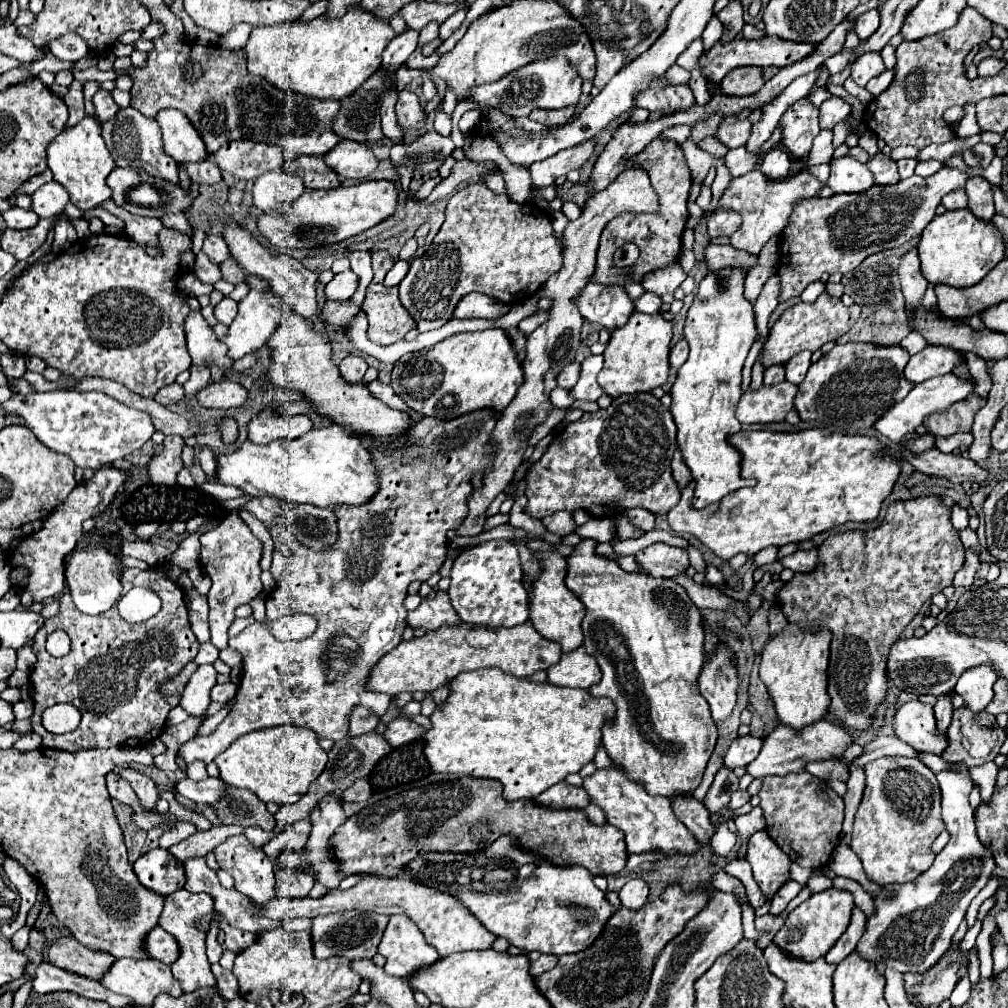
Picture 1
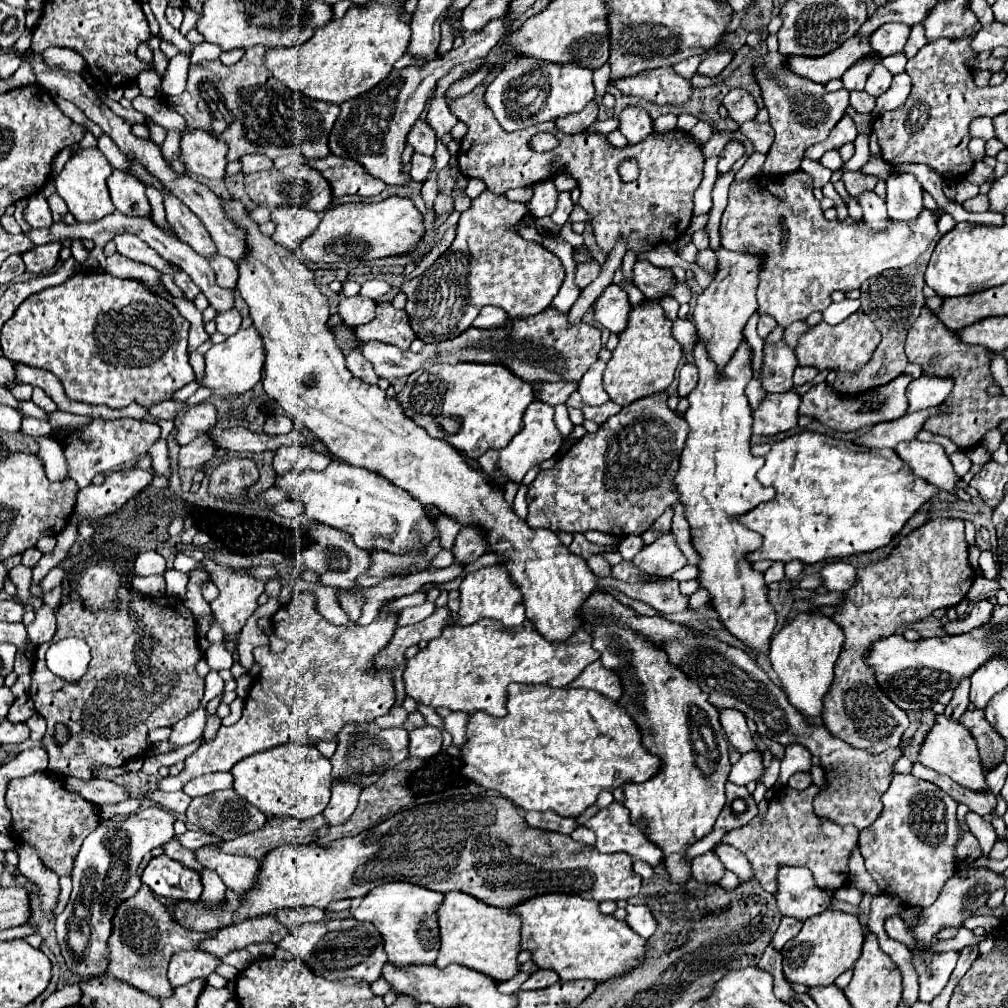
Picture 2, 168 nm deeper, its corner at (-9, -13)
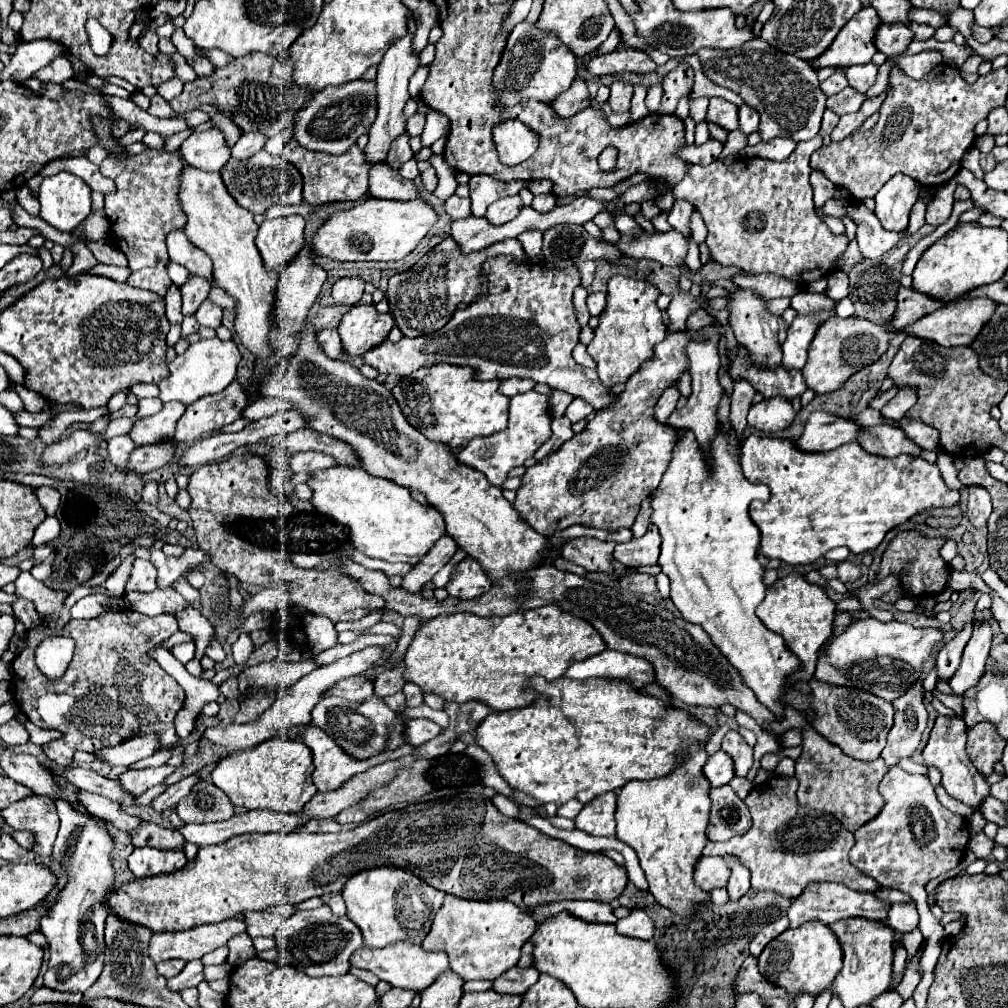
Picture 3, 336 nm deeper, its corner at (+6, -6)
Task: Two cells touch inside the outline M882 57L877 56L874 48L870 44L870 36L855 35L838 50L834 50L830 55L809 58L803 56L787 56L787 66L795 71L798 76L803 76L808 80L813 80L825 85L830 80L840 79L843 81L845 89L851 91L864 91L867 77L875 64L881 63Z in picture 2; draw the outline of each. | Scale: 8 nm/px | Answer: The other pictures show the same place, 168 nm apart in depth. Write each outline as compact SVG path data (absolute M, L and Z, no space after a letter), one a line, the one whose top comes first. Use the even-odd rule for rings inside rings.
M855 35L830 55L816 58L787 56L787 66L798 76L825 85L830 80L841 79L860 60L876 56L870 36Z
M870 57L868 59L860 60L854 67L849 68L846 74L840 79L843 81L845 89L849 93L851 91L864 91L867 77L875 64L881 63L882 57Z

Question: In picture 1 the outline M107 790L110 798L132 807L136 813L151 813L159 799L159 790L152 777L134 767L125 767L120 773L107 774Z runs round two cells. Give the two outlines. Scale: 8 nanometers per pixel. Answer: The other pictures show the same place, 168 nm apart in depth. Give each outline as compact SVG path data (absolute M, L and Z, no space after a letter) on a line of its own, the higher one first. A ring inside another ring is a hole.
M125 767L119 774L134 789L138 799L140 799L140 804L147 810L154 810L155 803L159 799L159 790L154 779L148 777L144 771L138 771L134 767Z
M116 771L108 772L106 780L110 798L129 805L136 813L151 813L151 810L147 810L140 804L140 799L138 799L138 795L136 795L134 789L132 789L130 784L128 784L120 774L116 773Z

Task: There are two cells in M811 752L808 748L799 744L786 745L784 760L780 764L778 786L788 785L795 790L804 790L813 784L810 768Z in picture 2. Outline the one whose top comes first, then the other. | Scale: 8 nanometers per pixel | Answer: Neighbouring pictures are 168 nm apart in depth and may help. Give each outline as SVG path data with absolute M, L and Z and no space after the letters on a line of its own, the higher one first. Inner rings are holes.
M799 744L786 745L784 760L780 764L781 771L778 783L774 786L778 788L778 786L788 785L789 778L796 772L810 772L811 756L811 752L805 746Z
M796 772L789 778L788 786L795 790L804 790L813 783L810 772Z

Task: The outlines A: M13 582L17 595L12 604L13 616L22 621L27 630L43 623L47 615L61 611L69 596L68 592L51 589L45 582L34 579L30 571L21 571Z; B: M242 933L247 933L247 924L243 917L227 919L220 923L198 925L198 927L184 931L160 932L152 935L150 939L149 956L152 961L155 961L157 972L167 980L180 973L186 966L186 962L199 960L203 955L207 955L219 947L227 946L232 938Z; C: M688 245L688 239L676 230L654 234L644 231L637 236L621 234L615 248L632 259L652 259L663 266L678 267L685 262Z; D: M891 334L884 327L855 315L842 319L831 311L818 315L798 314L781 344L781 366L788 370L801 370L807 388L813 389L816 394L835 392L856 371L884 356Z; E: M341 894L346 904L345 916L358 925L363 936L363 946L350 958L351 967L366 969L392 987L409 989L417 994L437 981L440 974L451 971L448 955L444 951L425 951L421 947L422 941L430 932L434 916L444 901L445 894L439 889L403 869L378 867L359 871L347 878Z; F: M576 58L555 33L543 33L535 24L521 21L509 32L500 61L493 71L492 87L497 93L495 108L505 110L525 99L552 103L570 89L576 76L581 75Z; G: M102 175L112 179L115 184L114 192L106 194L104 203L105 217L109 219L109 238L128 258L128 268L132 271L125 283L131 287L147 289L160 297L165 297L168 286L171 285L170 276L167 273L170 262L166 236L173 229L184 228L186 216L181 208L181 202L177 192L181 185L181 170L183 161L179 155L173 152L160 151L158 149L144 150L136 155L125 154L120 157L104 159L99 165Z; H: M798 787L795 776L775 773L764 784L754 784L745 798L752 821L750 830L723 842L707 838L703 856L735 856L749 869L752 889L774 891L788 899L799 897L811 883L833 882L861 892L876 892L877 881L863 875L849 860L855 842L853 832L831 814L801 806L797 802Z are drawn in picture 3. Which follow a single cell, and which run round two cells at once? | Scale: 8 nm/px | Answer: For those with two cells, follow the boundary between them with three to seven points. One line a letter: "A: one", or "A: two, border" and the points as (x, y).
A: two, border (17, 596), (20, 595), (27, 598), (33, 604), (37, 613), (43, 618)
B: two, border (185, 962), (180, 959), (168, 958), (160, 960), (156, 964)
C: one
D: two, border (834, 314), (825, 318), (817, 326), (808, 344), (806, 363), (802, 371)
E: two, border (420, 945), (409, 940), (402, 940), (380, 947), (363, 946)
F: one
G: one
H: one

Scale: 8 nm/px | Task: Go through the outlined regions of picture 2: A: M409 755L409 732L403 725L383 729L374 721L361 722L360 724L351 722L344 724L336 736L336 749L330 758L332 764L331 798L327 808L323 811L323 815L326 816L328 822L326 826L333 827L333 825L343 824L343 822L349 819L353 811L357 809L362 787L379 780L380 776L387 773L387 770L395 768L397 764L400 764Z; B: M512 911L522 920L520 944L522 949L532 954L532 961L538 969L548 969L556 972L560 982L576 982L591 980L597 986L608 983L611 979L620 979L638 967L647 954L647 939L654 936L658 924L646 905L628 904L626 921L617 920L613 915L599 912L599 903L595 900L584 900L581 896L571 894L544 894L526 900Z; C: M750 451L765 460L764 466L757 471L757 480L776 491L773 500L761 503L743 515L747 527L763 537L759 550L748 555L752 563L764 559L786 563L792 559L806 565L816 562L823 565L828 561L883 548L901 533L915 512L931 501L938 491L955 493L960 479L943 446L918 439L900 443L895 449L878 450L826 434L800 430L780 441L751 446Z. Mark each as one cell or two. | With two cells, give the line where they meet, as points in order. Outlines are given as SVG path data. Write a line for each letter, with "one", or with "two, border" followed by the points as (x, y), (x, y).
A: two, border (332, 777), (353, 780), (362, 786)
B: two, border (626, 920), (627, 925), (632, 930), (646, 939)
C: two, border (895, 449), (894, 451), (915, 475), (922, 477), (938, 490)

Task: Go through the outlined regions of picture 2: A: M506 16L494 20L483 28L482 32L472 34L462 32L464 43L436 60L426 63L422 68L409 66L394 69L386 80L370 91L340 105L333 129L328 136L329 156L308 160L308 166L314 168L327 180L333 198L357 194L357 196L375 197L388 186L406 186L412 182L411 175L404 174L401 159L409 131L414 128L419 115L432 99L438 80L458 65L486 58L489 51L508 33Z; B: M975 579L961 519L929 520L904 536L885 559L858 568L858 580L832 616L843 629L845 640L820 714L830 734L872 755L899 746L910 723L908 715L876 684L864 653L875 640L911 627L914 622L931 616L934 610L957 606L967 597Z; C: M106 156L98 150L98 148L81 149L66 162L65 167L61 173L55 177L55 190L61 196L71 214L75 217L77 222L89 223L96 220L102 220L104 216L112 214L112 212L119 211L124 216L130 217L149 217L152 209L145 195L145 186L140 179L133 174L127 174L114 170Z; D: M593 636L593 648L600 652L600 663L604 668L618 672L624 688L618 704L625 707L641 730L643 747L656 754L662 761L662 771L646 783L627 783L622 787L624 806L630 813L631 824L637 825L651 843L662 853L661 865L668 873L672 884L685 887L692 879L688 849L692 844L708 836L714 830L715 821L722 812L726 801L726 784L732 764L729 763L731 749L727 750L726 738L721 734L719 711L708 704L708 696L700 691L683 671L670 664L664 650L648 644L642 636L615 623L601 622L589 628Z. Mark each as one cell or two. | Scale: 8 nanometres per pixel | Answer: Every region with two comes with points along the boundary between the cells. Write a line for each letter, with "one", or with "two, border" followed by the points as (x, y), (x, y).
A: two, border (330, 155), (350, 157), (358, 161), (386, 186)
B: one
C: two, border (113, 169), (106, 178), (105, 183), (111, 203), (116, 210)
D: one

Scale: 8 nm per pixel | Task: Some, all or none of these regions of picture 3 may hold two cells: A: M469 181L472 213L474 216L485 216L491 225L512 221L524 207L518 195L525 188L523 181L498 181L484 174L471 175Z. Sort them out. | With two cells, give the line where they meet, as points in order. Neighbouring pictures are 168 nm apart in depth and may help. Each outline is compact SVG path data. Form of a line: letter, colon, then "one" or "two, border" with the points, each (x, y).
A: two, border (517, 194), (498, 198), (487, 207), (485, 215)

